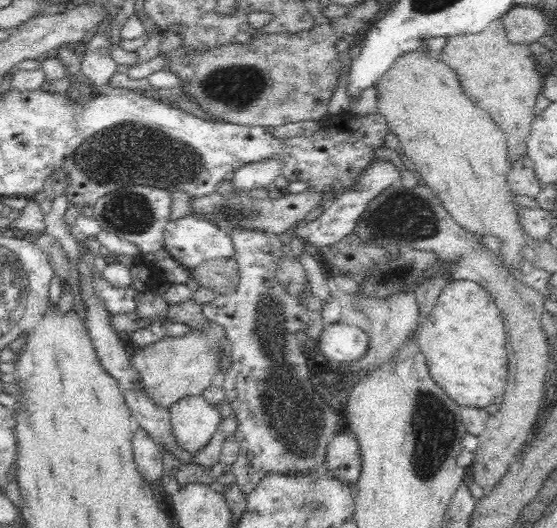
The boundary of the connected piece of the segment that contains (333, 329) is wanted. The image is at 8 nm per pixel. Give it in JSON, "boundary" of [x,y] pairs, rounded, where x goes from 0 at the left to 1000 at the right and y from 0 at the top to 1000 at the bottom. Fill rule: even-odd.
{"boundary":[[[616,610],[585,614],[567,648],[567,672],[600,689],[625,689],[646,680],[662,659],[657,631]]]}

